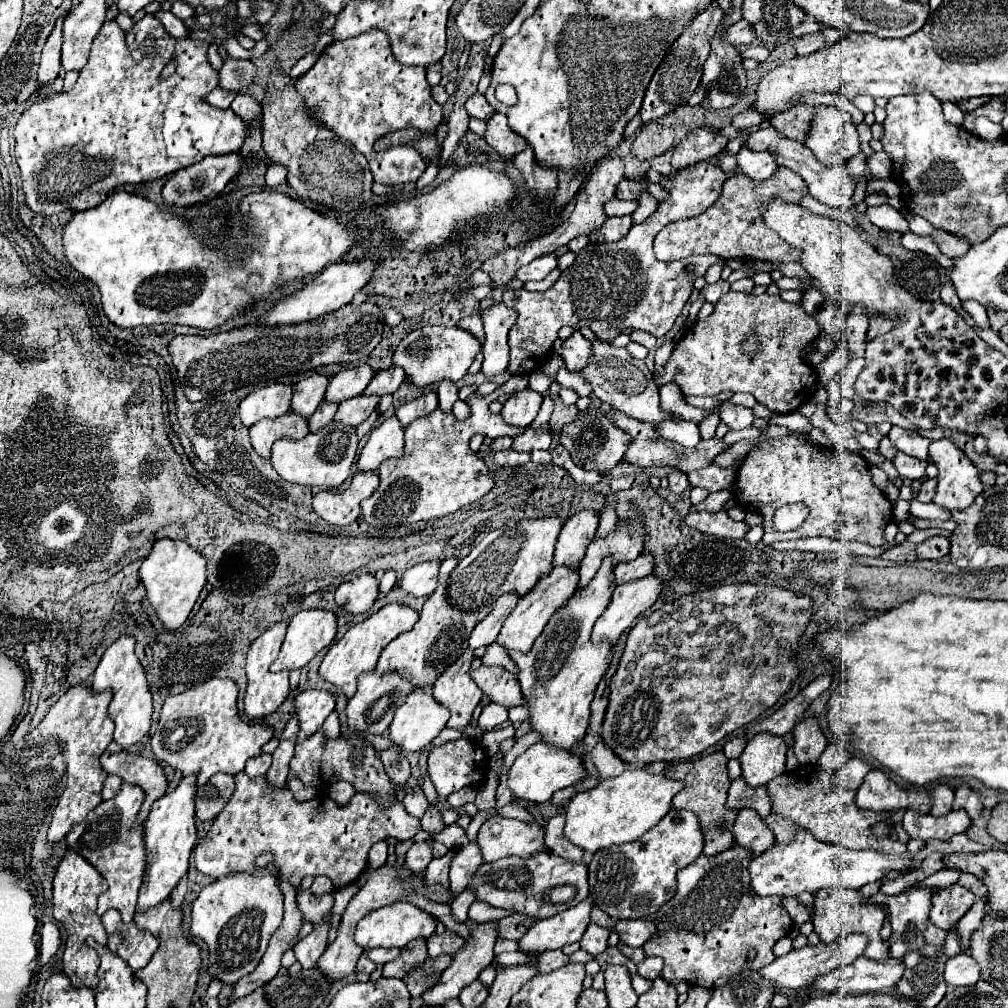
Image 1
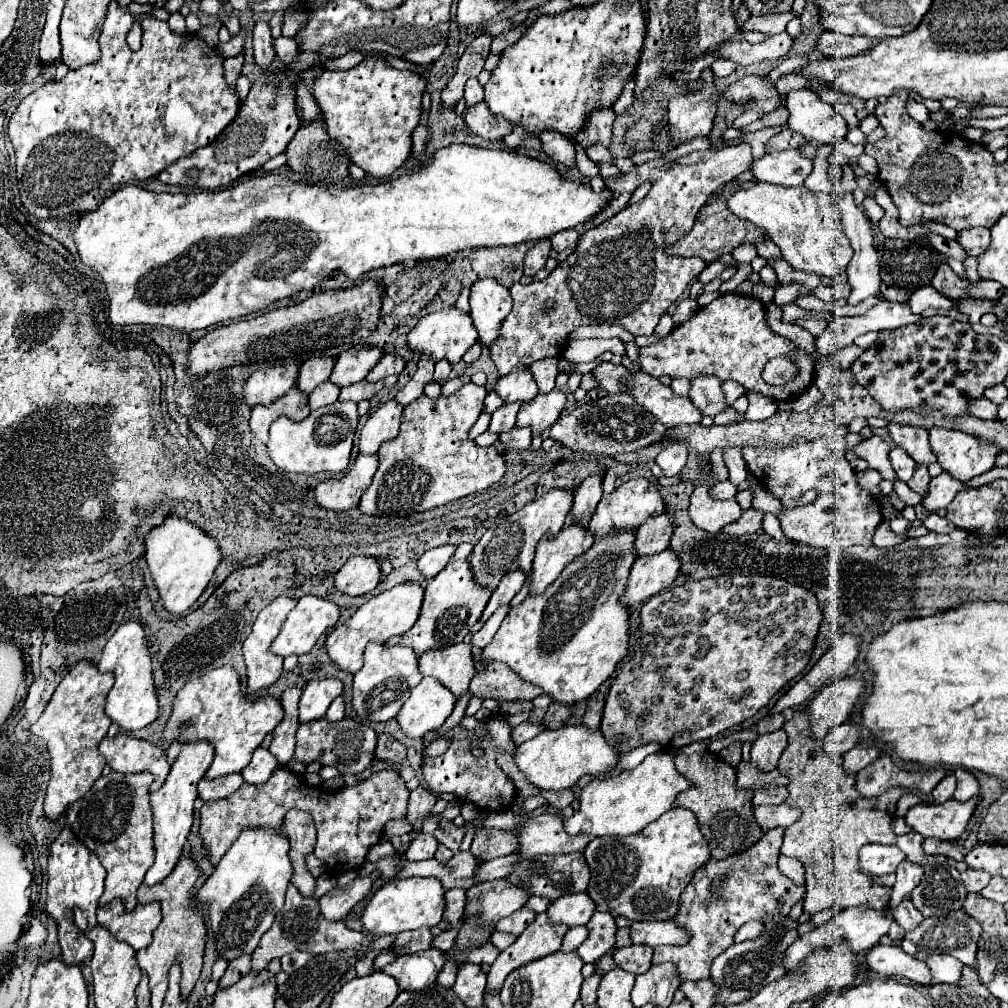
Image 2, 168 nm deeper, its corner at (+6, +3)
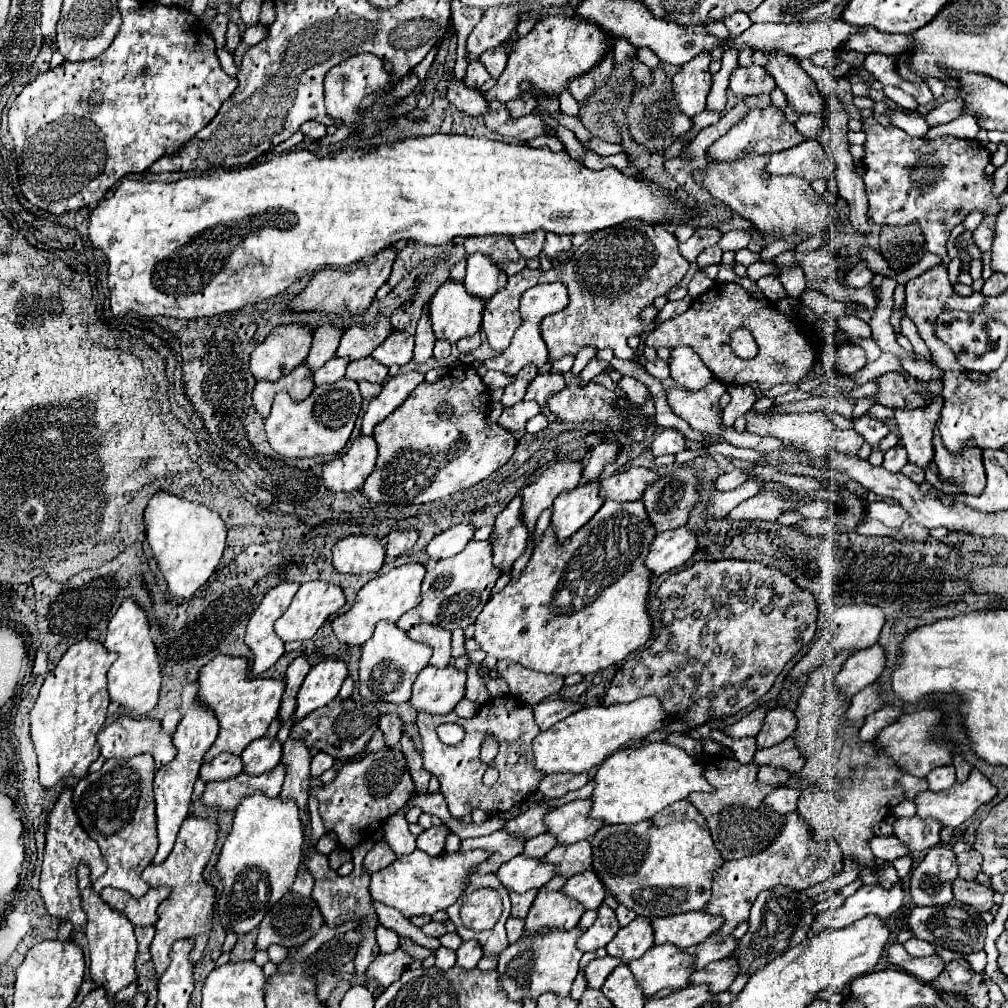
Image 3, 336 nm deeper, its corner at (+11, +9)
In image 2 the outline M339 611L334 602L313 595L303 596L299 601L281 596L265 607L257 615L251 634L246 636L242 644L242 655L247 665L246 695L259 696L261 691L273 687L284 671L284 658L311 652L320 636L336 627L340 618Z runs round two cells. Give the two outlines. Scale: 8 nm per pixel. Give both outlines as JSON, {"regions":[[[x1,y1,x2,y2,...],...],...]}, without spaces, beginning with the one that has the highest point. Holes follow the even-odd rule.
{"regions":[[[313,595,303,596,289,612,270,652,283,657,311,652,322,634,336,627,339,607]],[[281,596,276,600,273,600,269,606,265,607,264,610,257,615,253,624,253,629,251,629,250,632,251,634,246,636,245,641,243,641,242,655,244,656,244,661,247,665,247,696,259,696,261,691,273,687,275,682,278,682,280,679,281,673,284,671,284,659,279,655,272,654,272,652,270,652,270,647,277,635,279,635,283,623,287,619,287,615,295,608,297,601,298,600,292,598,286,598,286,596]]]}

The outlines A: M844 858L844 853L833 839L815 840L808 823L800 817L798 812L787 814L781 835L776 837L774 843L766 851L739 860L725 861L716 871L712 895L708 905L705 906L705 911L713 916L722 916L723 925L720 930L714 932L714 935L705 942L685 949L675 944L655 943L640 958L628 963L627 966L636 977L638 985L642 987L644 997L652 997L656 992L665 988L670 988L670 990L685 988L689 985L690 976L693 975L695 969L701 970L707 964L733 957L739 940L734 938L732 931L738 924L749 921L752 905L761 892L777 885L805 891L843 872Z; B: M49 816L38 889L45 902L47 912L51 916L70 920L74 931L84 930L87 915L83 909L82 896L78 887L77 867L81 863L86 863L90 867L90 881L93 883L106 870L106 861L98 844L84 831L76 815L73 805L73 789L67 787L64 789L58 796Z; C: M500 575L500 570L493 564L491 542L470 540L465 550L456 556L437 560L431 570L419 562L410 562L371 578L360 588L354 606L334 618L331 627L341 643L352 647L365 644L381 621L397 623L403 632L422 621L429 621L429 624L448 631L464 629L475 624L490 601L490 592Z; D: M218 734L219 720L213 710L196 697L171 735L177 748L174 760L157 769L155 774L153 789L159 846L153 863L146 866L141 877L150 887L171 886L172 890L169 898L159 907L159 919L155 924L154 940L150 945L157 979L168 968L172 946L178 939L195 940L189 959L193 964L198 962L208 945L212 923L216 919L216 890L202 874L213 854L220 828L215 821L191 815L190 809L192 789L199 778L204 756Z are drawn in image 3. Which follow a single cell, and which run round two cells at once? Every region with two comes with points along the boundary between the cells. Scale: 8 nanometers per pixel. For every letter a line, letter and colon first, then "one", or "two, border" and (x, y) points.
A: two, border (684, 951), (691, 952), (696, 957), (695, 968)
B: one
C: two, border (427, 570), (420, 585), (421, 599), (419, 604), (406, 611), (397, 622)
D: two, border (189, 813), (179, 827), (171, 850), (166, 857), (162, 861), (153, 863)

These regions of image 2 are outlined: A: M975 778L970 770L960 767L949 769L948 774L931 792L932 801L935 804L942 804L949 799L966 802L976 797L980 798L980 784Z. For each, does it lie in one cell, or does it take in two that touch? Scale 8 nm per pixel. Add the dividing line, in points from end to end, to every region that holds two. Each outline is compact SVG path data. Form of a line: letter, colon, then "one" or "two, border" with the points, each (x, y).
A: two, border (953, 769), (955, 789), (951, 796), (952, 798)

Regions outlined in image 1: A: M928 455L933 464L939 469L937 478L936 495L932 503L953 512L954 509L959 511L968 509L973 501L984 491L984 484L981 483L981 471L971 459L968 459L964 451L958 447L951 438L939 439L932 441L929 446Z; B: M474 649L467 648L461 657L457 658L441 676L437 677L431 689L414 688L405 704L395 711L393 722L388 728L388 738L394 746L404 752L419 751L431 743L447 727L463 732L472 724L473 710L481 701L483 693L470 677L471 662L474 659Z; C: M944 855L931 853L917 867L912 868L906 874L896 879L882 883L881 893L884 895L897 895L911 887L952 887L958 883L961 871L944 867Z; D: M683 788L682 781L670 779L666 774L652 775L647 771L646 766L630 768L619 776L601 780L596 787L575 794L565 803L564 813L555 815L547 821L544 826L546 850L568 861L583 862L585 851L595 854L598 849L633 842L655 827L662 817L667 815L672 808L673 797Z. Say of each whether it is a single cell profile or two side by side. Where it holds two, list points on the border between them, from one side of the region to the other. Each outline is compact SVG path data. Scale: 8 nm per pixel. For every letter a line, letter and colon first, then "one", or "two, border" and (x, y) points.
A: one
B: two, border (431, 689), (431, 694), (449, 712), (446, 725)
C: two, border (944, 867), (928, 876), (912, 886)
D: two, border (564, 813), (563, 835), (583, 851)

